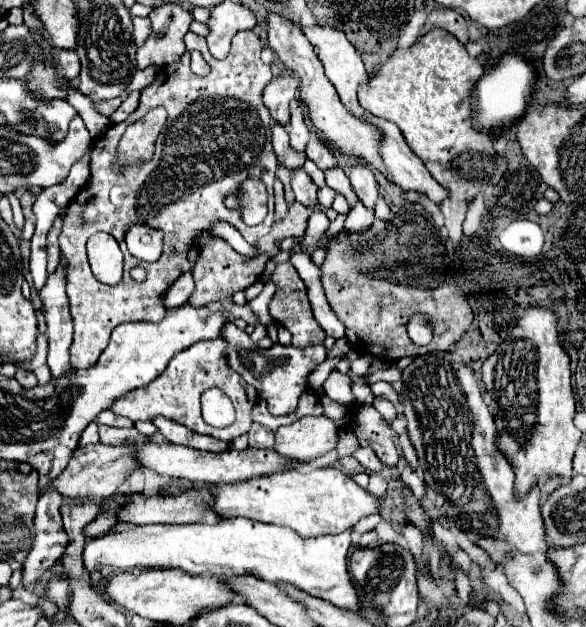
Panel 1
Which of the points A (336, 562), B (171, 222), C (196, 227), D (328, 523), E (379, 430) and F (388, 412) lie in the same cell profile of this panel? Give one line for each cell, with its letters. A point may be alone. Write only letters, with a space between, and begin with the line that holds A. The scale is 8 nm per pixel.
A
B C
D
E
F

